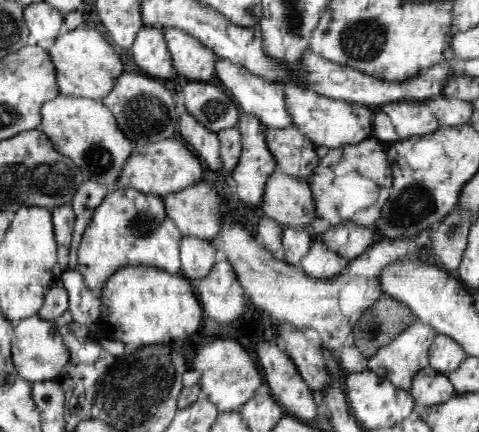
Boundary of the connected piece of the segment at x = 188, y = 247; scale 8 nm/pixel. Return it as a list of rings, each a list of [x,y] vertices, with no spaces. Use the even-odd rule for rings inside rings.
[[[182,236],[179,251],[181,256],[180,274],[186,279],[197,281],[205,277],[214,266],[217,249],[209,240]]]

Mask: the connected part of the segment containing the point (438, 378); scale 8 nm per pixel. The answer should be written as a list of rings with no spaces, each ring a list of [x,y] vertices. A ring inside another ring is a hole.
[[[427,367],[417,372],[410,394],[415,400],[416,407],[431,407],[450,400],[457,393],[447,375]]]

